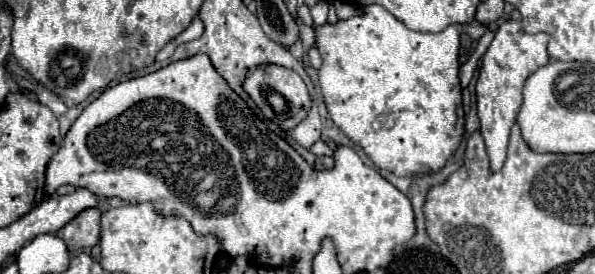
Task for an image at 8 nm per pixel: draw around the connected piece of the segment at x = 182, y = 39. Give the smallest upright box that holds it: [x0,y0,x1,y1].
[174,17,204,45]

